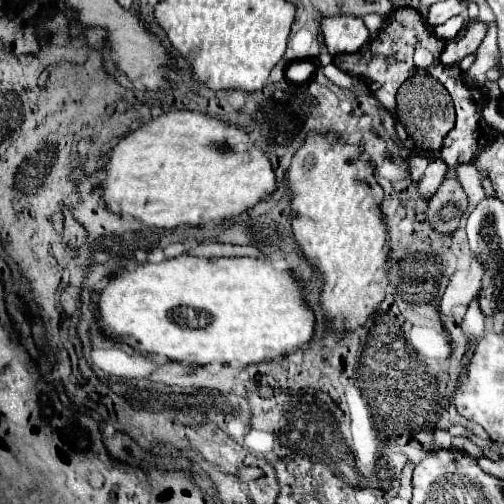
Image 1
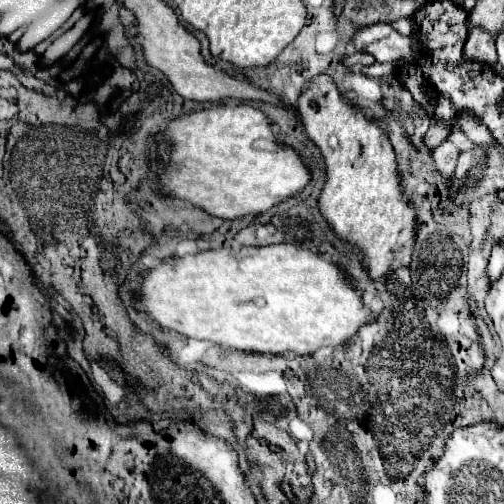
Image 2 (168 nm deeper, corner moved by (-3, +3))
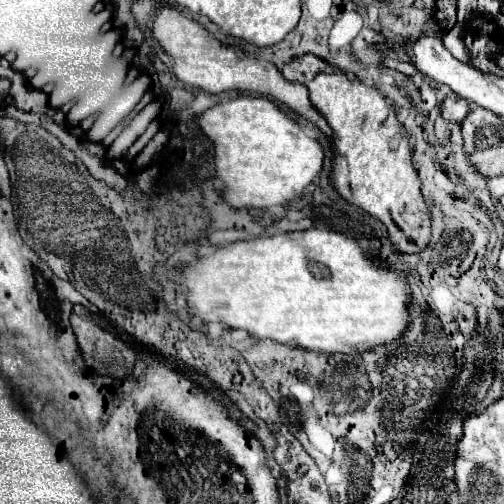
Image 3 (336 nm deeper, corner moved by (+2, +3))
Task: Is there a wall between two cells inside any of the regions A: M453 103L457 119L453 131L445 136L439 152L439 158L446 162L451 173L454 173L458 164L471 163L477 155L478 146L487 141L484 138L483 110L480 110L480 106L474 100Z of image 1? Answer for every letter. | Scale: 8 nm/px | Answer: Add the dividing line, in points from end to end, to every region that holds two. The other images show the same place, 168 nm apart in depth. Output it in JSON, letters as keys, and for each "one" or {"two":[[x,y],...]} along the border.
{"A":"one"}

